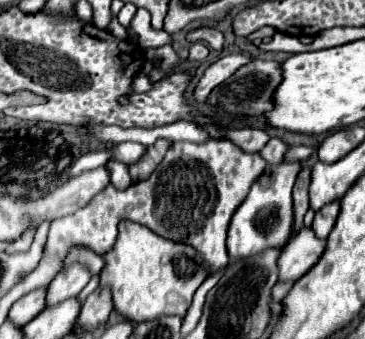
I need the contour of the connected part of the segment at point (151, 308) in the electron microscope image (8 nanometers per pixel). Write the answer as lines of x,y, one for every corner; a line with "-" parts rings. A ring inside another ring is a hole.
128,222
122,224
118,244
104,256
106,268
100,272
100,286
110,286
114,308
130,322
146,322
160,316
186,316
198,286
210,276
202,256
188,244
170,242
150,228

